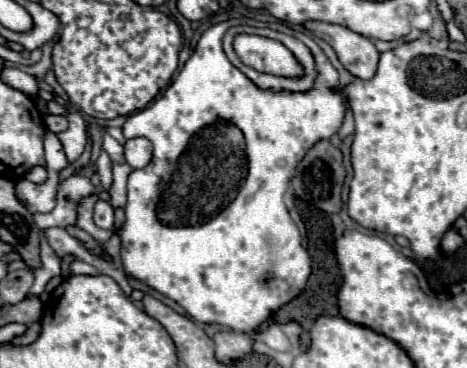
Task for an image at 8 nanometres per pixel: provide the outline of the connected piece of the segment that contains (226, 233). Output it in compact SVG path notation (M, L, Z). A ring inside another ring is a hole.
M231 18L227 21L218 23L214 27L210 27L198 41L192 57L184 63L182 71L178 73L178 77L172 81L172 85L164 91L164 95L160 99L156 99L148 109L142 109L142 111L136 111L132 113L126 123L122 125L122 131L124 131L124 137L146 137L152 145L154 145L154 163L146 165L144 169L134 169L128 177L128 203L124 207L126 211L126 223L122 227L122 233L120 233L120 239L122 239L122 267L126 273L130 273L132 277L140 279L142 283L154 287L156 291L164 293L166 297L174 299L178 305L184 307L186 313L190 313L194 317L194 321L198 323L220 323L224 327L230 327L234 331L250 331L250 329L258 329L258 325L262 321L268 319L268 315L272 315L274 311L278 311L282 305L290 303L292 299L296 299L308 277L310 277L310 271L312 271L312 261L310 261L310 255L308 251L302 247L300 243L300 231L296 227L296 223L292 221L288 209L286 209L286 203L284 203L284 195L290 187L290 179L292 179L292 171L294 167L302 161L302 157L306 155L308 149L312 149L312 145L316 145L320 139L332 139L338 129L342 127L342 121L344 121L344 115L346 115L346 103L344 103L344 97L340 93L340 81L338 81L338 71L332 67L332 63L328 61L328 57L324 55L324 51L314 43L312 37L296 31L294 27L290 25L284 25L284 23L258 23L260 27L272 27L276 31L282 31L286 35L292 35L296 39L300 39L310 51L312 51L312 57L314 57L314 65L316 65L316 81L314 81L314 87L304 91L304 93L292 93L292 91L286 91L286 89L260 89L256 83L252 83L240 69L236 69L228 59L226 59L226 53L222 49L222 37L224 33L234 27L234 25L250 25L250 19L235 19ZM228 123L234 123L236 127L242 129L244 133L244 145L230 145L230 139L226 137L224 133L224 127L222 125L228 125ZM156 163L160 163L160 167L172 167L172 181L164 181L152 167L156 167ZM272 275L272 281L268 283L266 279Z

